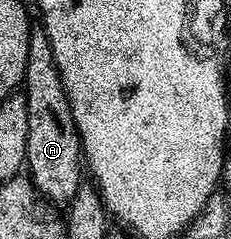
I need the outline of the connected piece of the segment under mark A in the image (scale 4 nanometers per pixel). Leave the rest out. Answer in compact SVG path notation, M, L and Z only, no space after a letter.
M40 27L33 28L30 35L22 92L26 99L26 107L30 111L30 136L26 139L26 165L30 170L30 180L41 198L52 203L71 202L82 184L80 136L76 130L74 115L70 111L70 103L66 99L66 91L62 87L60 72L52 58L48 36Z

